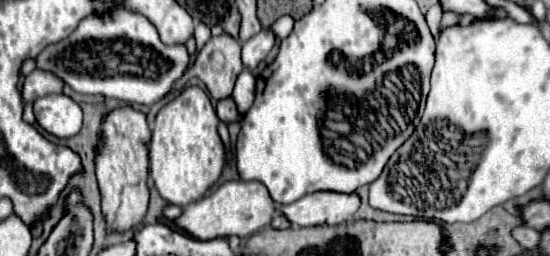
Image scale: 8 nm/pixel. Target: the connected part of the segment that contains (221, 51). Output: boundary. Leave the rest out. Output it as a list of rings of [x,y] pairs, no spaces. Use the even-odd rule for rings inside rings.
[[[222,33],[204,45],[190,73],[204,81],[212,99],[220,101],[232,95],[236,77],[242,69],[244,65],[240,61],[240,43],[228,33]]]

